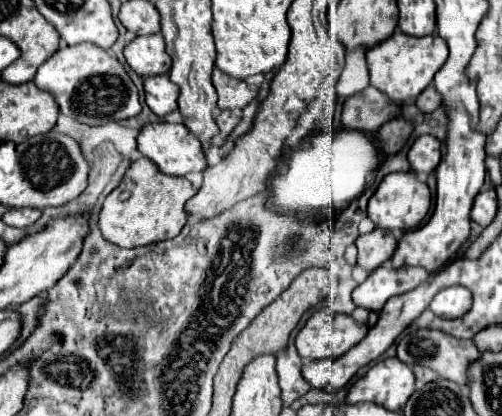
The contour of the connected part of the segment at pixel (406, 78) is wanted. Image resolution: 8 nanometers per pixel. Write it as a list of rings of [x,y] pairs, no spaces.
[[[394,31],[386,41],[374,45],[366,53],[368,69],[370,69],[370,85],[378,91],[386,93],[392,103],[408,103],[414,101],[434,79],[438,69],[448,59],[448,45],[434,33],[426,37],[410,37]]]

